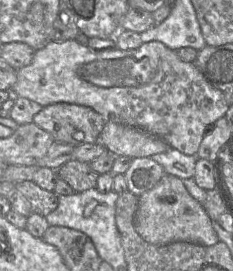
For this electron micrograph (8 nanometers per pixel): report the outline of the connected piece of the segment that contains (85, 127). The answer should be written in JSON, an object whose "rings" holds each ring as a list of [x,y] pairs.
{"rings":[[[69,103],[43,107],[33,122],[50,133],[55,142],[73,146],[99,142],[106,124],[102,115],[92,108]]]}

